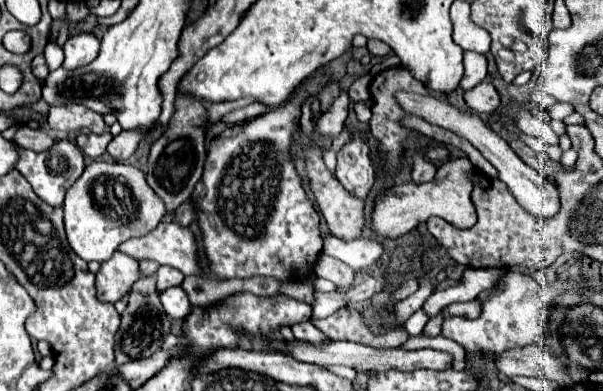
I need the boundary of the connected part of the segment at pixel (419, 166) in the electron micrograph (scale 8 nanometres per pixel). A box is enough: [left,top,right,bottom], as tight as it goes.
[412,156,436,184]

